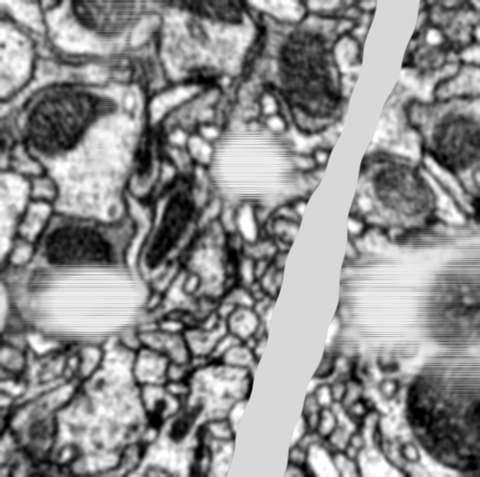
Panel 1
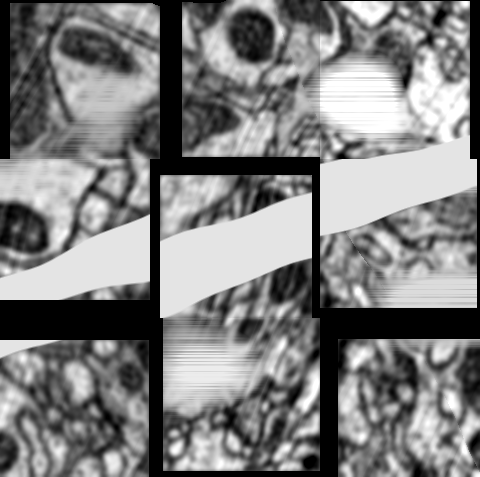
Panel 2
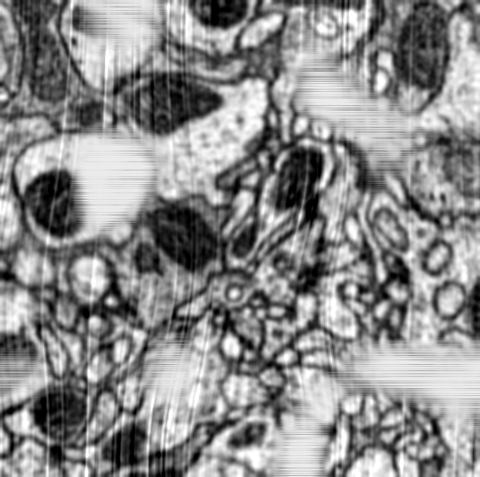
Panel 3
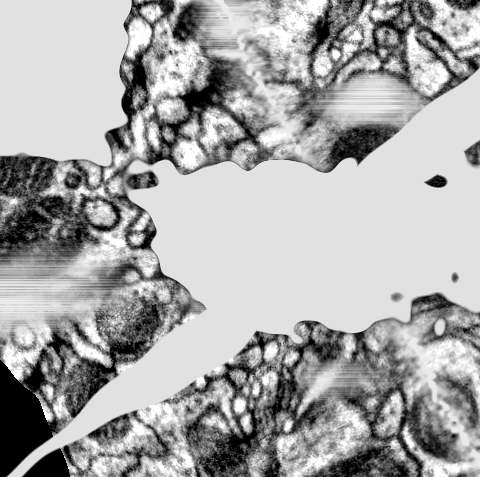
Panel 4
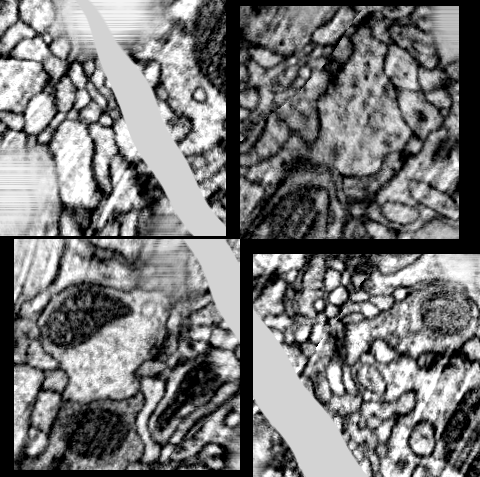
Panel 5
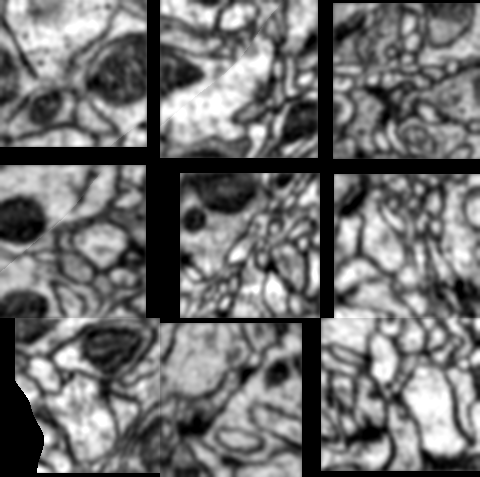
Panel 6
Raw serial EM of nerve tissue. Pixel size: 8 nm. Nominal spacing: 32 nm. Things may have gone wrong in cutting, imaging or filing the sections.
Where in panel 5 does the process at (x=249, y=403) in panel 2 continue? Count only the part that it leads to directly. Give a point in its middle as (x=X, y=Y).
(x=422, y=46)

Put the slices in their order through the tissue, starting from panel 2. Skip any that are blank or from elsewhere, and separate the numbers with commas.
2, 3, 6, 5, 1, 4

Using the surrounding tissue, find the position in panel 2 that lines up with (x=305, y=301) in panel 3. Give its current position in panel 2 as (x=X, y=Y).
(x=314, y=373)

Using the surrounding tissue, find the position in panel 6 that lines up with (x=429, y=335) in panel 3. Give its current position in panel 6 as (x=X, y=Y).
(x=468, y=249)

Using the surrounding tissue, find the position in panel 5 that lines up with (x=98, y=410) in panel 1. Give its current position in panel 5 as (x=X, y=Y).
(x=354, y=108)

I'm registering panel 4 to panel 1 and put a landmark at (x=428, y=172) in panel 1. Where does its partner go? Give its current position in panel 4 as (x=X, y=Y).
(x=105, y=352)

